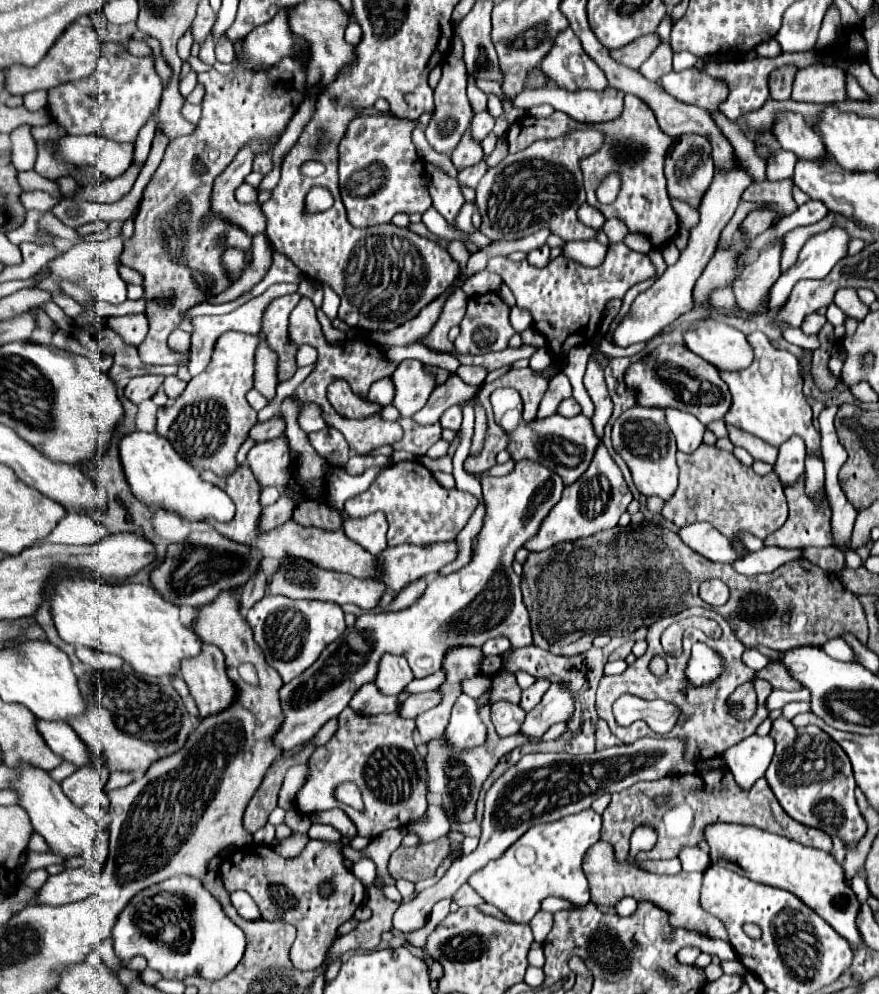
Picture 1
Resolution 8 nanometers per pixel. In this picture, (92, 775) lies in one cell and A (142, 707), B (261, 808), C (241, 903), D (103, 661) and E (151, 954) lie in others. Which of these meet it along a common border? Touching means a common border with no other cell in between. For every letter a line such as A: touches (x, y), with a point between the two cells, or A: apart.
A: touches (103, 766)
B: apart
C: apart
D: apart
E: apart

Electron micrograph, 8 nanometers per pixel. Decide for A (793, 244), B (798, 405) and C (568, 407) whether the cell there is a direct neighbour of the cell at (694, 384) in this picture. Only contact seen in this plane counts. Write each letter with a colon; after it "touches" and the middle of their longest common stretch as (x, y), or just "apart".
A: apart
B: touches (728, 391)
C: apart

